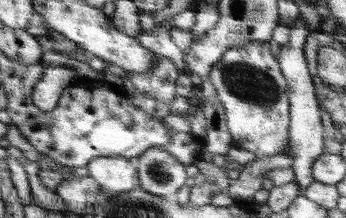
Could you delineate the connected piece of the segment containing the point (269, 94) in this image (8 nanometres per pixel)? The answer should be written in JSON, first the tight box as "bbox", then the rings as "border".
{"bbox":[209,41,290,159],"border":[[[253,41],[240,48],[230,47],[209,74],[225,108],[225,123],[234,146],[253,152],[256,159],[275,156],[287,148],[287,137],[290,136],[287,80],[280,74],[280,69],[270,54],[270,42]]]}

